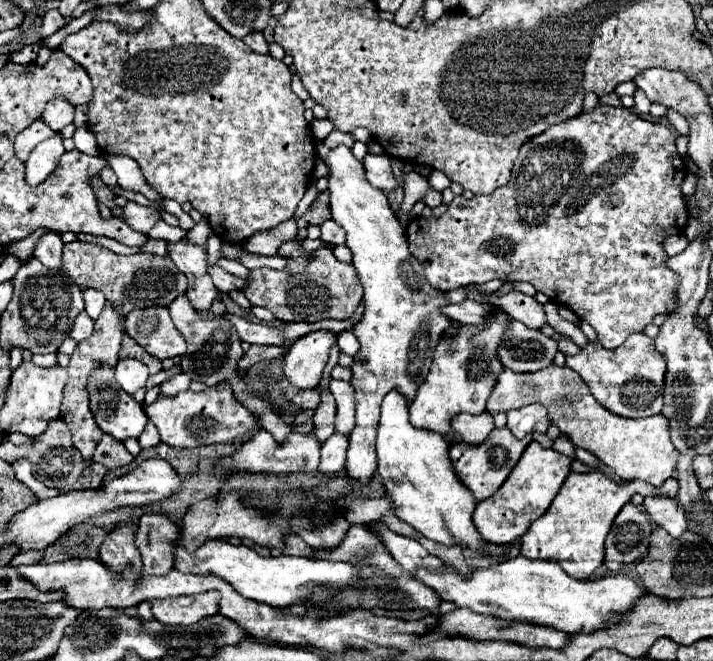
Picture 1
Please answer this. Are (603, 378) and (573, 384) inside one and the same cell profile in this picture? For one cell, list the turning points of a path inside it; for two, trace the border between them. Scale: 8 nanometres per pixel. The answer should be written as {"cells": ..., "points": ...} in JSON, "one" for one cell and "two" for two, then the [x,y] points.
{"cells":"two","points":[[567,365],[579,373],[585,384],[589,386],[589,390],[597,399],[597,402],[606,406],[607,410],[625,418],[639,419],[648,417]]}

